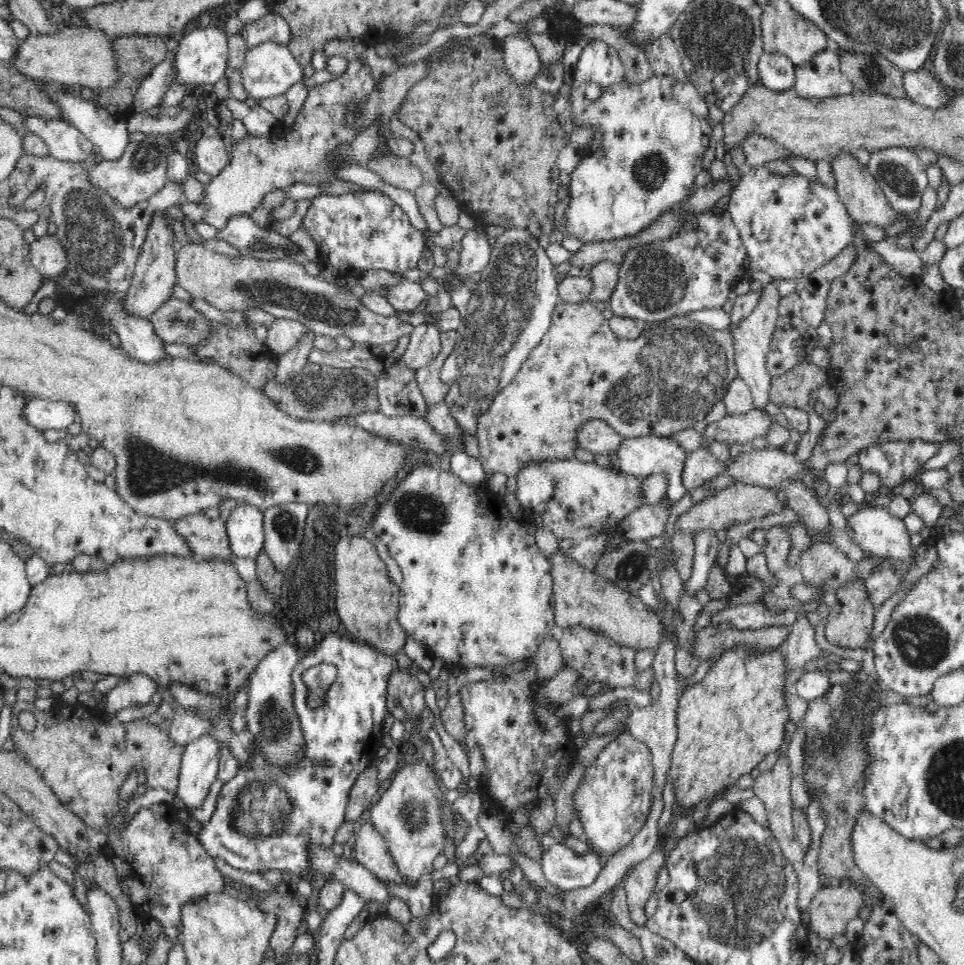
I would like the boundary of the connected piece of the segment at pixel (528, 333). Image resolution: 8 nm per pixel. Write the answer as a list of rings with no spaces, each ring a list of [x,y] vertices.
[[[506,228],[496,240],[488,240],[488,246],[492,247],[492,252],[488,254],[489,263],[478,274],[470,276],[472,298],[468,304],[468,314],[454,331],[454,346],[451,354],[446,356],[446,369],[440,375],[440,382],[448,388],[443,404],[449,409],[449,415],[462,426],[465,434],[464,452],[478,461],[480,448],[477,431],[480,416],[488,411],[492,400],[512,383],[522,363],[538,346],[551,324],[553,310],[559,302],[555,266],[537,238],[529,231]]]

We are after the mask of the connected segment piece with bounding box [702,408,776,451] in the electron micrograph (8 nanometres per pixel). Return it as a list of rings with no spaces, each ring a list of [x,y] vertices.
[[[753,408],[750,413],[728,414],[718,422],[708,424],[702,434],[707,442],[724,445],[727,451],[734,443],[752,444],[757,437],[767,435],[770,426],[776,426],[771,416],[767,412],[765,414],[765,411]]]

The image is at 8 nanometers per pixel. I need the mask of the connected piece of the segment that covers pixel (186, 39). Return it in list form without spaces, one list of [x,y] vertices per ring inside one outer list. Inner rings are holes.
[[[214,25],[201,27],[191,26],[188,33],[179,36],[178,51],[174,56],[175,79],[173,84],[184,84],[189,91],[196,86],[209,89],[223,78],[227,67],[228,40],[227,31],[222,31]]]

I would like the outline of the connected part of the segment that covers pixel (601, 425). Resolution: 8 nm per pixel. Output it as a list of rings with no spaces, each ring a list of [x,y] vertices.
[[[590,418],[580,424],[577,432],[577,443],[581,449],[590,451],[593,455],[611,455],[619,450],[623,442],[620,434],[612,426],[600,418]]]

